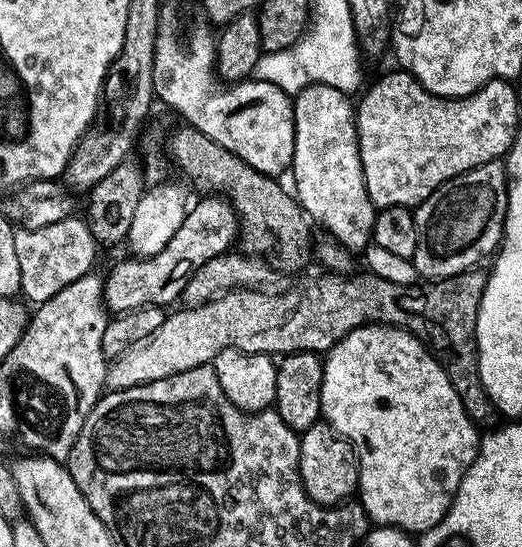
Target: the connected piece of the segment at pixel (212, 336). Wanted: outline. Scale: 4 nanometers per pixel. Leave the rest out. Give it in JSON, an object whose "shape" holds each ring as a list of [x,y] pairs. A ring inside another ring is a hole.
{"shape":[[[482,268],[465,270],[451,278],[435,278],[422,280],[413,286],[392,284],[392,280],[384,280],[369,272],[351,273],[343,276],[333,272],[327,273],[326,278],[318,278],[307,284],[303,290],[286,290],[283,294],[266,294],[262,288],[235,288],[219,294],[211,302],[199,306],[186,306],[173,314],[167,313],[164,324],[152,332],[144,340],[136,340],[132,348],[113,359],[106,368],[105,389],[123,390],[136,388],[144,384],[152,384],[156,380],[164,380],[168,376],[176,376],[180,372],[188,372],[188,368],[200,368],[211,365],[214,357],[225,350],[240,352],[256,352],[271,356],[285,356],[313,350],[329,352],[348,332],[361,326],[397,326],[407,330],[409,334],[426,343],[427,347],[441,362],[448,380],[452,380],[452,388],[456,388],[456,396],[464,404],[464,412],[476,423],[483,424],[490,417],[495,417],[494,406],[486,397],[478,375],[478,345],[474,339],[476,316],[480,308],[480,300],[486,287],[487,271]]]}

